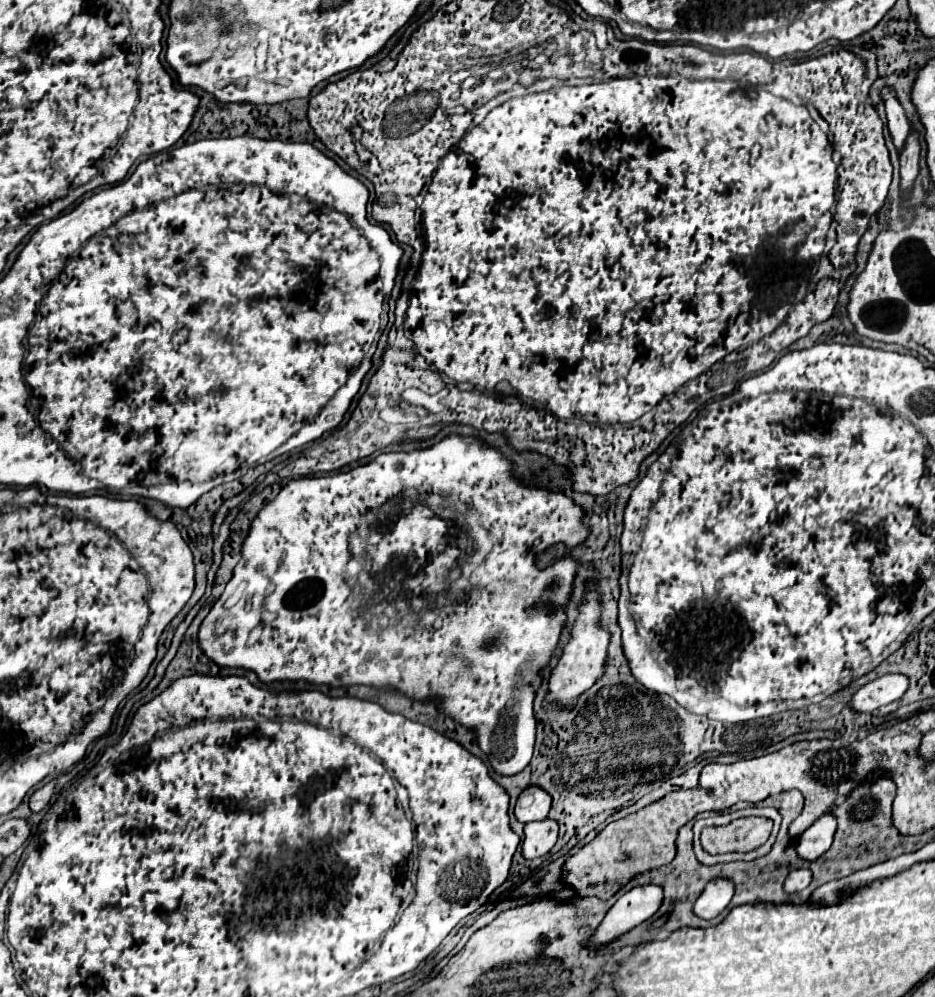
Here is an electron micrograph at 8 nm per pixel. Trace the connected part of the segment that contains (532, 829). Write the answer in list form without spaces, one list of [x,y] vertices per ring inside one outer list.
[[[541,819],[525,825],[525,839],[523,839],[523,857],[535,859],[549,853],[555,845],[559,835],[559,825],[553,819]]]

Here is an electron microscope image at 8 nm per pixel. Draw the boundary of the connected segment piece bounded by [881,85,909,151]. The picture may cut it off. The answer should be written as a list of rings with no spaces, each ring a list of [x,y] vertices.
[[[883,87],[881,89],[881,101],[885,105],[885,113],[887,113],[887,127],[889,127],[889,133],[893,137],[893,143],[895,147],[901,151],[903,149],[903,143],[905,143],[905,137],[909,135],[909,119],[899,103],[899,97],[897,97],[897,91],[893,87]]]

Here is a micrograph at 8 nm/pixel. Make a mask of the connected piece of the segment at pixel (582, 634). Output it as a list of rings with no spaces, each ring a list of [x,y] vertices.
[[[589,593],[587,603],[581,607],[581,615],[575,621],[575,627],[571,631],[571,641],[563,649],[563,655],[557,663],[557,667],[551,673],[549,679],[549,695],[545,697],[547,701],[557,701],[561,705],[575,703],[577,695],[587,691],[597,677],[603,675],[603,665],[607,657],[607,645],[609,645],[609,633],[599,627],[599,601],[597,593]]]

